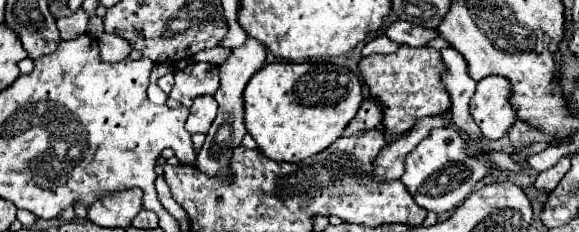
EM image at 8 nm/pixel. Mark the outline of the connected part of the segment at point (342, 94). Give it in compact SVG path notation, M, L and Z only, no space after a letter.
M272 63L264 65L246 85L244 91L246 129L258 143L258 149L274 161L304 161L330 147L354 119L362 103L362 83L346 67L334 63Z

